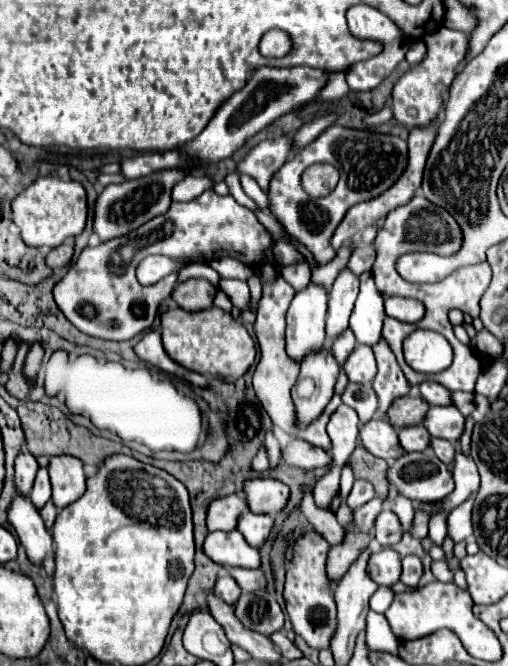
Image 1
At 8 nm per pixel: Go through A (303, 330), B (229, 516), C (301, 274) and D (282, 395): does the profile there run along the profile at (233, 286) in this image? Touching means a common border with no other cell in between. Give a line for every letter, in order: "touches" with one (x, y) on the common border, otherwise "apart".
A: apart
B: apart
C: apart
D: touches (255, 317)

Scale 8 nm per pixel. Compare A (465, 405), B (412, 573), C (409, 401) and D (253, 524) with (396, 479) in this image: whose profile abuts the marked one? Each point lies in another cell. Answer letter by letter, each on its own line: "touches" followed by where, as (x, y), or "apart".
A: apart
B: apart
C: apart
D: apart

